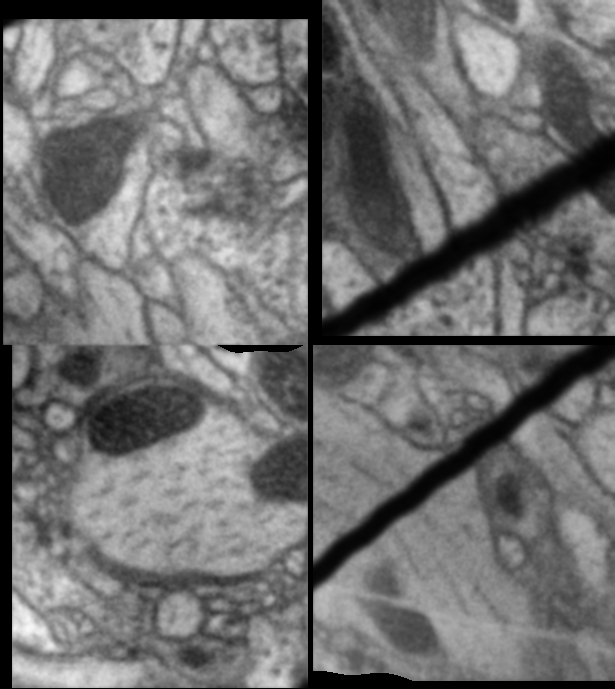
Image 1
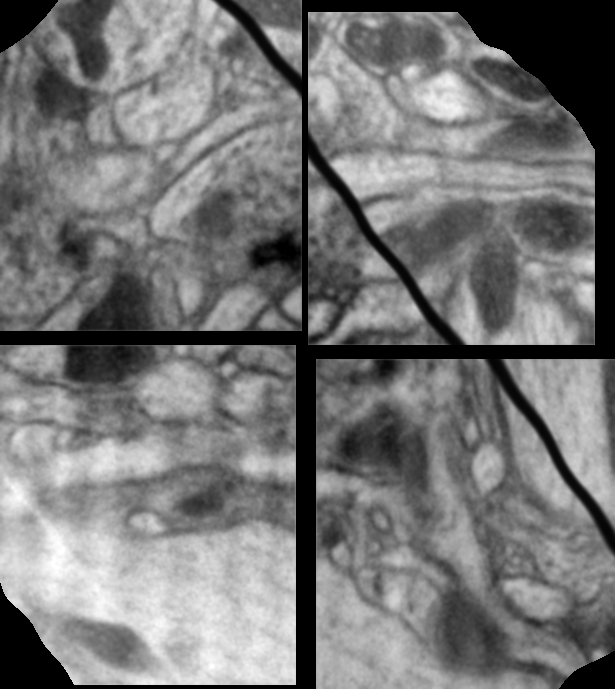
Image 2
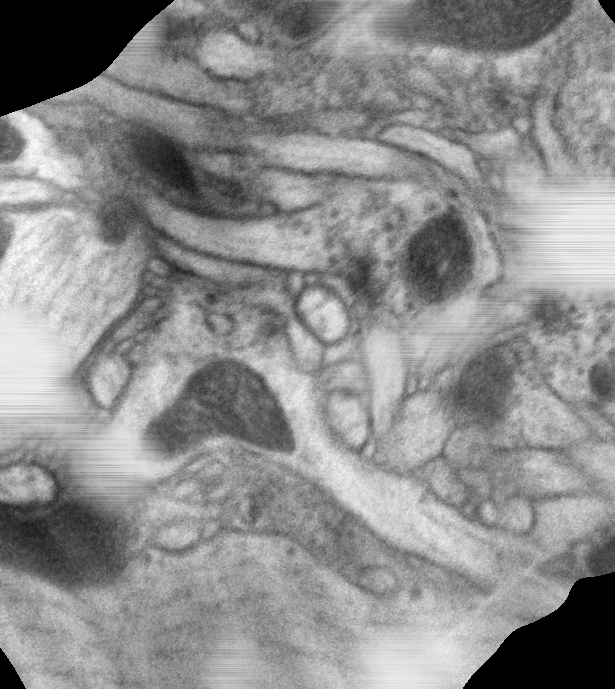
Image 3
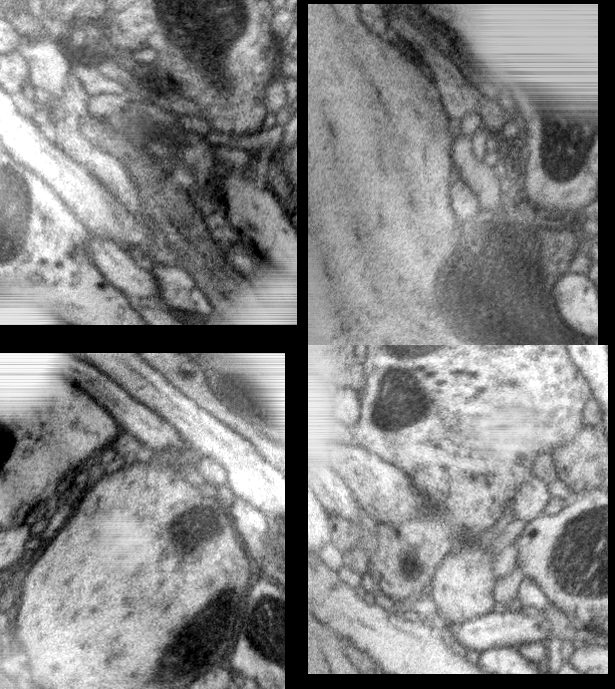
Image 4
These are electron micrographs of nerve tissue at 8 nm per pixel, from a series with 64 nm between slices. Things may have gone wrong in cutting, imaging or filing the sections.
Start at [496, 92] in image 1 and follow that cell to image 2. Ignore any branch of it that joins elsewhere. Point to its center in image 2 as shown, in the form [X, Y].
[449, 97]

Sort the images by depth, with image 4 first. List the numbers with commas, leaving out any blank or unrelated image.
4, 3, 2, 1

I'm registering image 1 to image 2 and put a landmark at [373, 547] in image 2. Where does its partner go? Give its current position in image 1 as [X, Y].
[457, 418]

